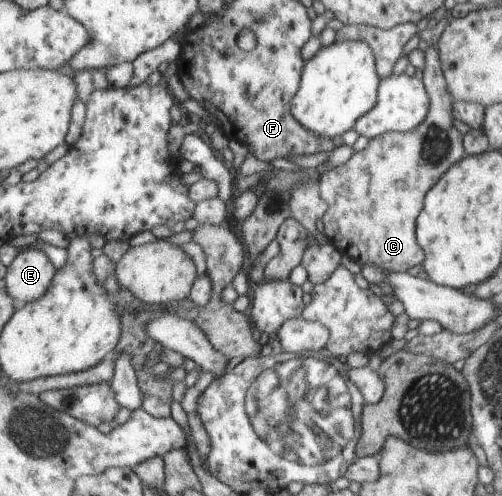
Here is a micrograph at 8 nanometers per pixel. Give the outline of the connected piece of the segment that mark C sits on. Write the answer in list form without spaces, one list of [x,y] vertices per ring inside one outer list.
[[[429,44],[428,50],[424,53],[423,82],[431,98],[431,110],[423,124],[404,133],[389,131],[372,138],[364,150],[354,152],[345,164],[325,171],[318,182],[321,198],[328,204],[322,216],[324,233],[342,254],[349,254],[362,266],[365,263],[371,263],[388,271],[404,273],[409,268],[422,264],[425,255],[416,239],[416,220],[423,210],[425,195],[452,165],[463,158],[463,152],[465,152],[463,136],[453,126],[452,94],[447,90],[438,48],[433,48]]]

